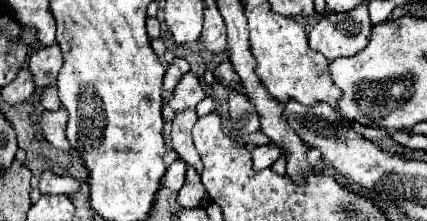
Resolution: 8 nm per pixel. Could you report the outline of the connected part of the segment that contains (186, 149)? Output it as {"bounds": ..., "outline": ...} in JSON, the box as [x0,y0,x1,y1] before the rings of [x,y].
{"bounds":[171,110,203,174],"outline":[[[183,110],[177,112],[173,118],[173,130],[171,130],[171,140],[173,140],[173,150],[183,158],[183,162],[191,164],[197,174],[203,172],[203,162],[193,146],[191,140],[191,128],[197,122],[197,114],[195,110]]]}

